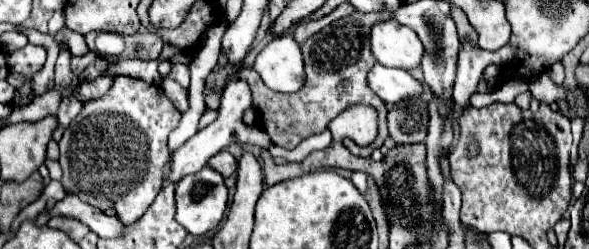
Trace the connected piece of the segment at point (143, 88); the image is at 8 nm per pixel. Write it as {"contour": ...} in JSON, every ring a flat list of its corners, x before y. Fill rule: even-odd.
{"contour":[[115,78,105,96,83,102,83,110,71,120,63,132,63,138,59,140,59,164,63,168,61,184,65,192,79,196,83,202,95,208,115,208,117,218,123,224,133,224,153,204,163,186,163,166,171,158,167,136,177,128,179,120,181,112,159,86,135,78]]}

